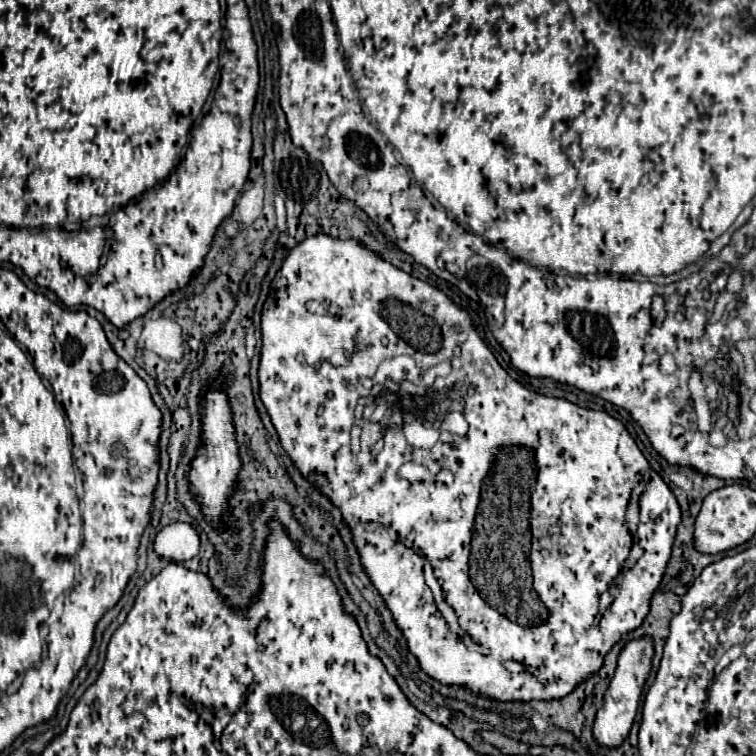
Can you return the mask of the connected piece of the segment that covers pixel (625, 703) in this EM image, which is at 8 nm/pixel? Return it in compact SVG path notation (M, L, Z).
M651 637L631 639L621 649L621 653L617 657L615 675L613 675L613 679L609 683L607 693L605 693L605 703L599 709L595 725L593 725L593 735L595 735L599 745L619 747L623 743L623 739L629 735L629 729L631 729L633 719L637 715L637 707L639 707L639 697L643 693L643 685L645 685L645 681L647 681L647 677L651 673L653 653L655 653L655 649L653 649Z

